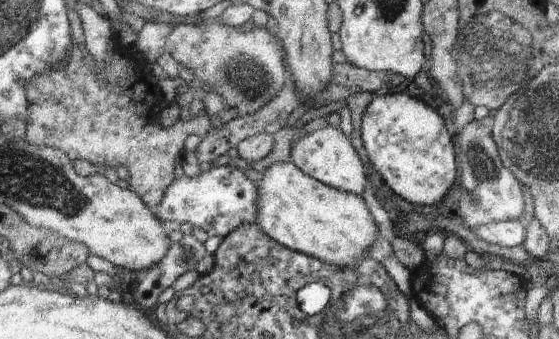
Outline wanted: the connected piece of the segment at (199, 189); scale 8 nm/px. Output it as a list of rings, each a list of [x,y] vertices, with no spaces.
[[[203,167],[196,177],[183,176],[176,179],[164,193],[158,205],[158,221],[162,225],[176,221],[180,224],[190,223],[192,227],[203,229],[209,237],[226,237],[240,225],[255,223],[258,218],[258,189],[243,171],[225,167]]]

